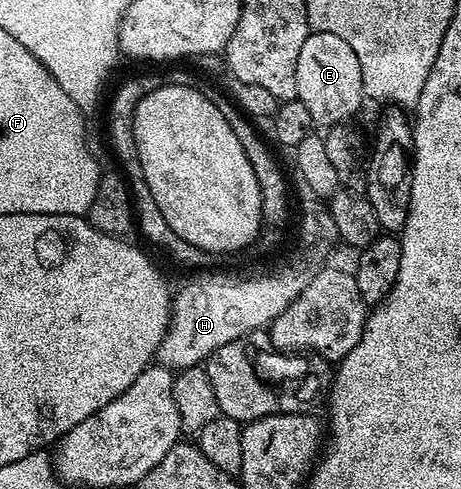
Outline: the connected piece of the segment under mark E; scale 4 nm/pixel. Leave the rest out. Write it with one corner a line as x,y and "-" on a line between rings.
312,32
297,58
295,98
309,108
309,116
313,116
316,127
350,123
363,102
363,86
365,79
361,76
357,52
353,52
341,36
333,36
333,32

